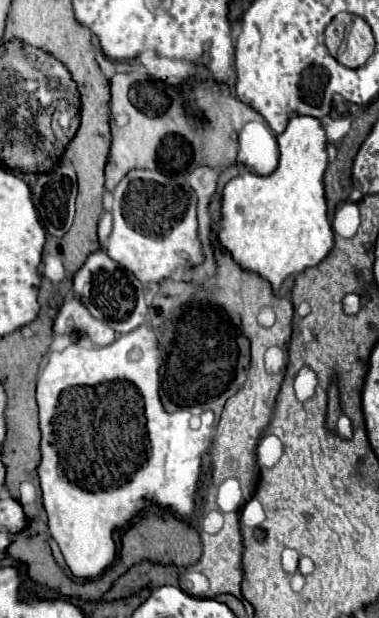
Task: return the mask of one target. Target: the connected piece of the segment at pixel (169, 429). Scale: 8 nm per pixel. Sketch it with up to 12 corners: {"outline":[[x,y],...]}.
{"outline":[[150,327],[38,375],[50,535],[78,579],[148,503],[194,511],[214,413],[160,403]]}

